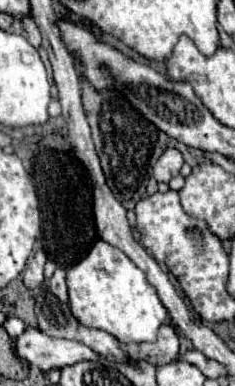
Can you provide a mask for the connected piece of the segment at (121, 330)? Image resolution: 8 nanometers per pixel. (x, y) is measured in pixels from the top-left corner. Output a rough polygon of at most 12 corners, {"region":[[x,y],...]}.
{"region":[[103,240],[67,272],[71,314],[121,344],[155,342],[167,310]]}

